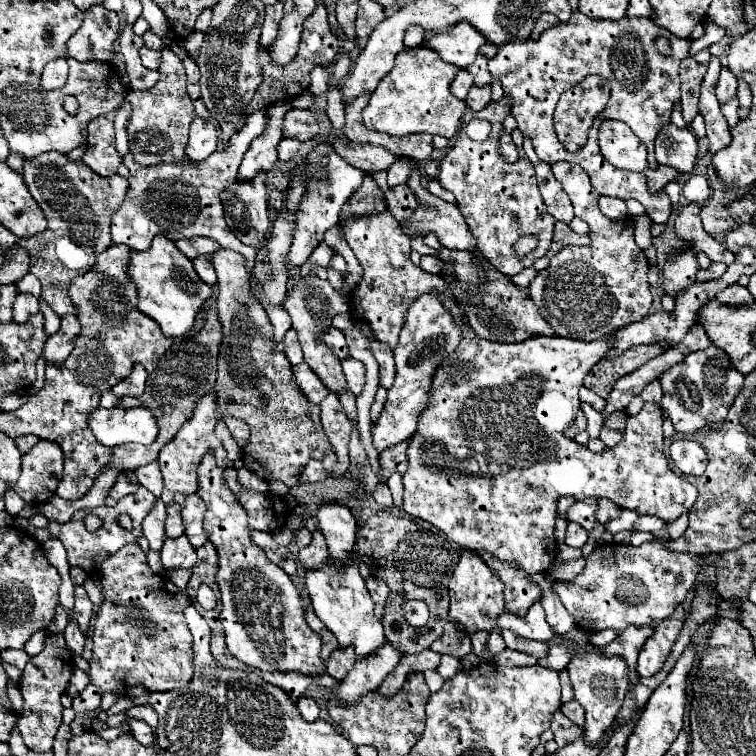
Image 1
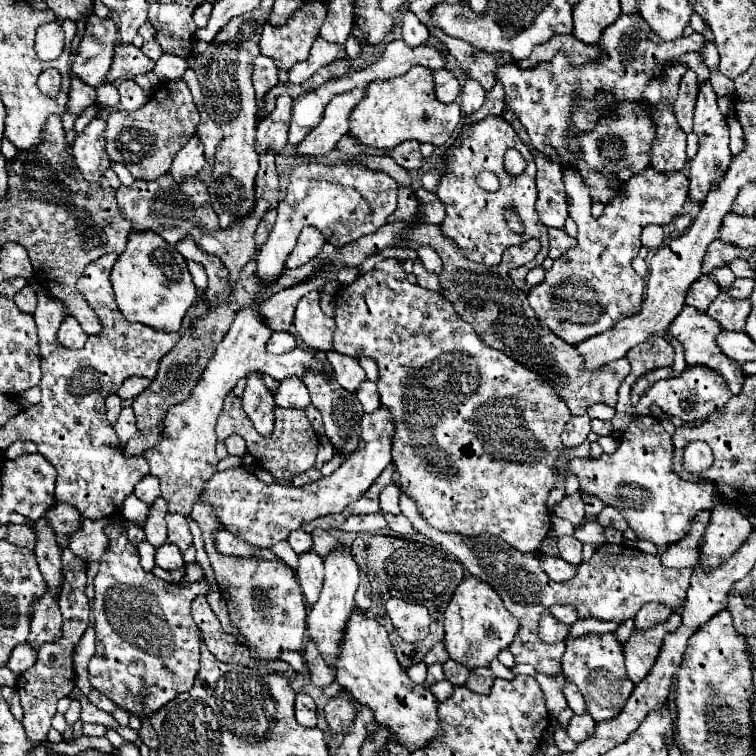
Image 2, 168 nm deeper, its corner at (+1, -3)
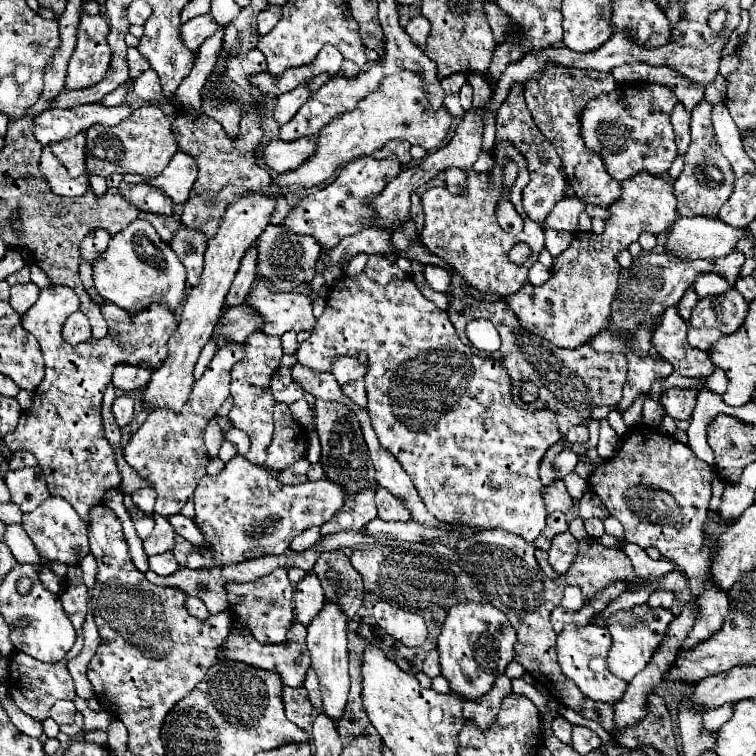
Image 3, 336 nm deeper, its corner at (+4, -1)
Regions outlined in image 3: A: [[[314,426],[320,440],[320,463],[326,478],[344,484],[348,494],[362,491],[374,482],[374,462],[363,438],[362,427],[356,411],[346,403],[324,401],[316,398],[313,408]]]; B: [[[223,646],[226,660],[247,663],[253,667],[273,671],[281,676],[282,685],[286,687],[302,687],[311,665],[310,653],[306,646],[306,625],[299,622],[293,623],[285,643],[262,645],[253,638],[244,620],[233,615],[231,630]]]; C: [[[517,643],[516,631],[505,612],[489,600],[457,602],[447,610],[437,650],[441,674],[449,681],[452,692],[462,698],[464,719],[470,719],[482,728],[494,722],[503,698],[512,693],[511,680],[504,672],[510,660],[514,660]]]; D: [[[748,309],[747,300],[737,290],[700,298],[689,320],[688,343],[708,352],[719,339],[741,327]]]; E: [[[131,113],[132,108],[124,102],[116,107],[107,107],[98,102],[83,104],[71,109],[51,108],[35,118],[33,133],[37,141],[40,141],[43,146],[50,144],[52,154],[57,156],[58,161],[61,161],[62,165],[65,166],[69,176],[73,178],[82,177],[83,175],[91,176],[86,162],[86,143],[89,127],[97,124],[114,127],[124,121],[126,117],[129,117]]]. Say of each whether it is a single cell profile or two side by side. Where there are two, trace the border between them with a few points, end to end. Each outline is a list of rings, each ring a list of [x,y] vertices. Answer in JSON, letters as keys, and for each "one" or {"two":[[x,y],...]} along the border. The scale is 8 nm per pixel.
{"A":"one","B":"one","C":{"two":[[503,674],[500,673],[494,679],[492,685],[477,698],[462,698]]},"D":{"two":[[690,326],[716,327],[724,335]]},"E":{"two":[[87,130],[81,130],[68,138],[62,138],[50,144]]}}

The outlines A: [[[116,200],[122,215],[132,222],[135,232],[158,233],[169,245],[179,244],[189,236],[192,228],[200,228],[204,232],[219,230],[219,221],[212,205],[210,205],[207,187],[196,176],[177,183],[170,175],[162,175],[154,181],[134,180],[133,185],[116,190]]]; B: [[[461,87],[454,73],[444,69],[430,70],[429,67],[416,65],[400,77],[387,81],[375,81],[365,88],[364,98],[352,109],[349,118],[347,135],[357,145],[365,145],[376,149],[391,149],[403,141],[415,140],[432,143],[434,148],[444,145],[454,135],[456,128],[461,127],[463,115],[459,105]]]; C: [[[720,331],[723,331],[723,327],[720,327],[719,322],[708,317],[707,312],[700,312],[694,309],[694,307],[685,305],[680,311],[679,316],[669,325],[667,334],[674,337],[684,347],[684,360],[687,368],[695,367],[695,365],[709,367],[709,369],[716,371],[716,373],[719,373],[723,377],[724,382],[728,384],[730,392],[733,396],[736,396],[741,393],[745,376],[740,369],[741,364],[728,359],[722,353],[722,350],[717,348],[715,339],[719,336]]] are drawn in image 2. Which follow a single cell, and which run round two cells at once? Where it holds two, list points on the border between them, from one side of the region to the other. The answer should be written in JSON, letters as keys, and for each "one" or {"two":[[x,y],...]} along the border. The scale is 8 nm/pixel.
{"A":"one","B":{"two":[[432,70],[431,76],[435,96],[445,103],[457,101]]},"C":"one"}

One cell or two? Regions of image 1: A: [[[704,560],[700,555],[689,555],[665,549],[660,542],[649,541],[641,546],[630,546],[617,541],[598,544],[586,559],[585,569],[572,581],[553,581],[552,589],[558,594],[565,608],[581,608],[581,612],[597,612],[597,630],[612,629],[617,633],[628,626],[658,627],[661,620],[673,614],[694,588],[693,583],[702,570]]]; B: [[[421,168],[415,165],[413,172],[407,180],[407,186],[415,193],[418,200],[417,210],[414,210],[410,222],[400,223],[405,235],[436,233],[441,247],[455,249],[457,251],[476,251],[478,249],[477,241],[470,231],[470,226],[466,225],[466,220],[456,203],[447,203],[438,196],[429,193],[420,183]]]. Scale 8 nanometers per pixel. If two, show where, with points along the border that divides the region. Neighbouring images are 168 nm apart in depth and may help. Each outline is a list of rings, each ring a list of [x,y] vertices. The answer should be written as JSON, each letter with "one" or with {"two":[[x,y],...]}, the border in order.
{"A":"one","B":"one"}

